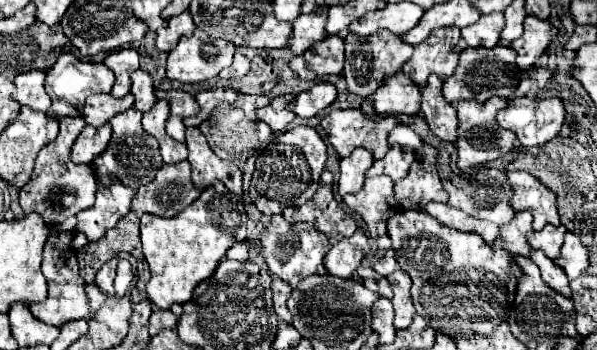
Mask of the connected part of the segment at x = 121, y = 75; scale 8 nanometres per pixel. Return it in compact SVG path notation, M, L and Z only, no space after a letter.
M121 49L103 59L103 63L115 73L117 81L111 95L121 99L131 91L131 73L139 69L139 55L135 49Z

